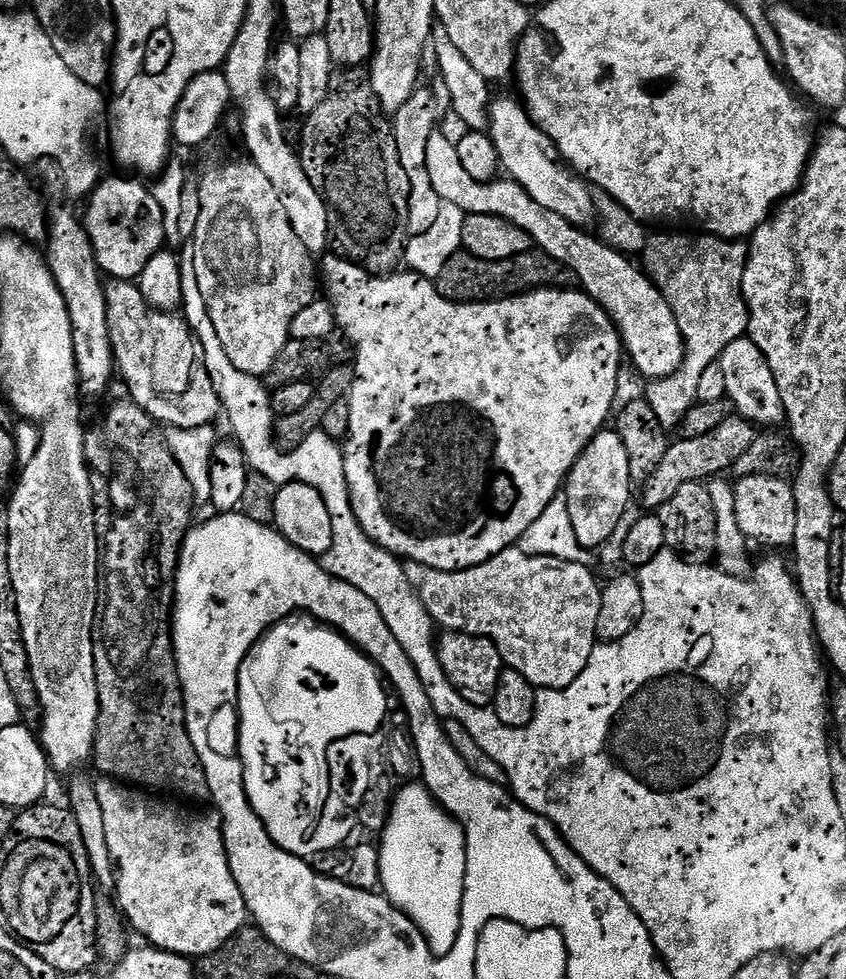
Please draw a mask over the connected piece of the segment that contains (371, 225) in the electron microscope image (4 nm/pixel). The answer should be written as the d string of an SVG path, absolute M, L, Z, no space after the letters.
M358 68L333 71L326 102L318 110L307 113L304 133L298 143L298 155L306 178L318 190L328 208L328 231L339 255L361 265L373 276L389 275L404 264L404 248L408 245L408 195L410 182L398 158L398 146L392 125L378 98L367 71Z

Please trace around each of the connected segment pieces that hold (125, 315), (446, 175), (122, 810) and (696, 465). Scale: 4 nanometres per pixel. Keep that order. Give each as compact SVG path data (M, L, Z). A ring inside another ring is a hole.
M112 282L106 288L108 294L108 325L110 326L110 338L112 339L112 353L116 356L116 367L118 376L124 379L124 384L128 387L127 395L142 410L146 410L146 414L150 414L153 420L168 428L206 428L215 425L217 422L216 415L221 415L222 405L218 394L214 390L214 382L210 382L210 374L206 374L203 366L198 367L198 345L196 343L196 335L192 333L192 329L188 326L188 321L183 315L173 314L171 312L158 312L151 306L144 303L144 296L140 293L139 287L132 282Z
M438 130L426 145L426 171L430 174L430 186L445 204L461 208L465 214L494 214L505 216L514 226L522 226L530 234L533 245L543 250L552 260L563 264L573 277L580 280L579 287L590 299L612 319L620 331L623 351L632 359L632 364L645 376L645 381L661 380L680 369L684 357L684 339L678 330L674 310L666 302L664 295L653 284L648 273L631 264L625 253L618 252L603 240L592 236L583 227L566 222L558 214L538 206L526 190L511 178L497 178L487 184L478 182L462 170L458 158L456 140L443 136Z
M111 778L97 779L94 787L98 806L102 806L102 822L106 822L106 846L110 846L114 866L119 871L120 896L123 897L124 907L128 910L128 920L135 920L139 928L142 929L140 936L151 947L161 948L164 952L173 952L189 958L209 956L212 952L217 952L234 934L238 934L240 928L245 927L246 921L249 919L248 907L242 898L242 890L238 890L238 882L234 882L234 874L230 874L228 851L224 845L224 821L220 819L219 812L215 810L187 812L184 808L175 808L174 805L167 804L164 801L167 799L157 798L147 791L137 790L135 787Z
M734 414L730 418L722 422L721 425L715 430L710 430L707 434L698 436L683 437L680 441L673 441L666 452L664 458L662 458L661 465L654 470L647 482L642 485L638 492L638 500L641 500L645 504L645 509L648 510L659 510L663 508L666 502L670 502L670 498L674 498L674 494L682 485L686 482L698 481L704 482L709 479L713 479L723 475L728 469L733 469L736 465L738 458L746 452L747 447L750 446L751 442L754 442L757 438L758 430L755 425L749 423L747 419L739 414Z

